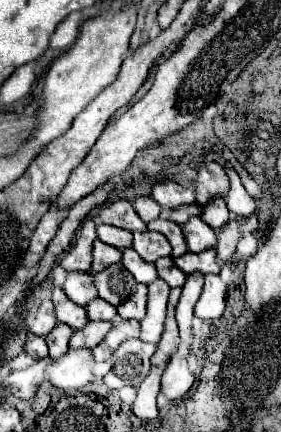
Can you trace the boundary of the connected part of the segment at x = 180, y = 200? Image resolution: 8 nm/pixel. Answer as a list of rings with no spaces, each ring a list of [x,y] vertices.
[[[175,182],[155,184],[151,196],[155,198],[157,204],[161,204],[163,208],[171,208],[171,210],[175,210],[175,208],[179,208],[183,204],[193,204],[195,202],[193,190],[183,188],[179,184],[175,184]]]

